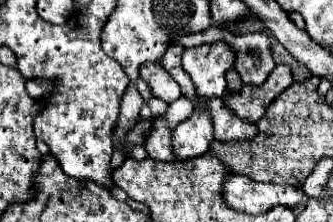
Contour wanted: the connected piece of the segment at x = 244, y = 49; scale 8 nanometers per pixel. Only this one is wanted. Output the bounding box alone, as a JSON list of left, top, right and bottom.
[171,25,275,85]

